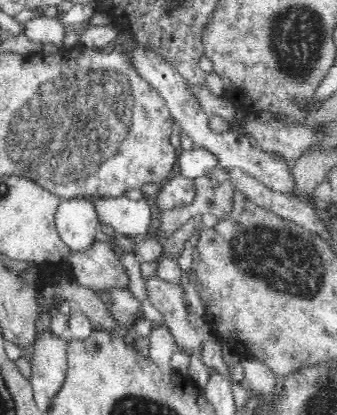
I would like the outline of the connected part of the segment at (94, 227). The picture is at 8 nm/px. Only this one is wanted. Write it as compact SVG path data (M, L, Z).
M84 197L61 199L55 214L55 225L60 233L60 237L62 237L62 240L72 252L78 251L82 253L88 250L96 241L95 234L101 226L96 204Z

